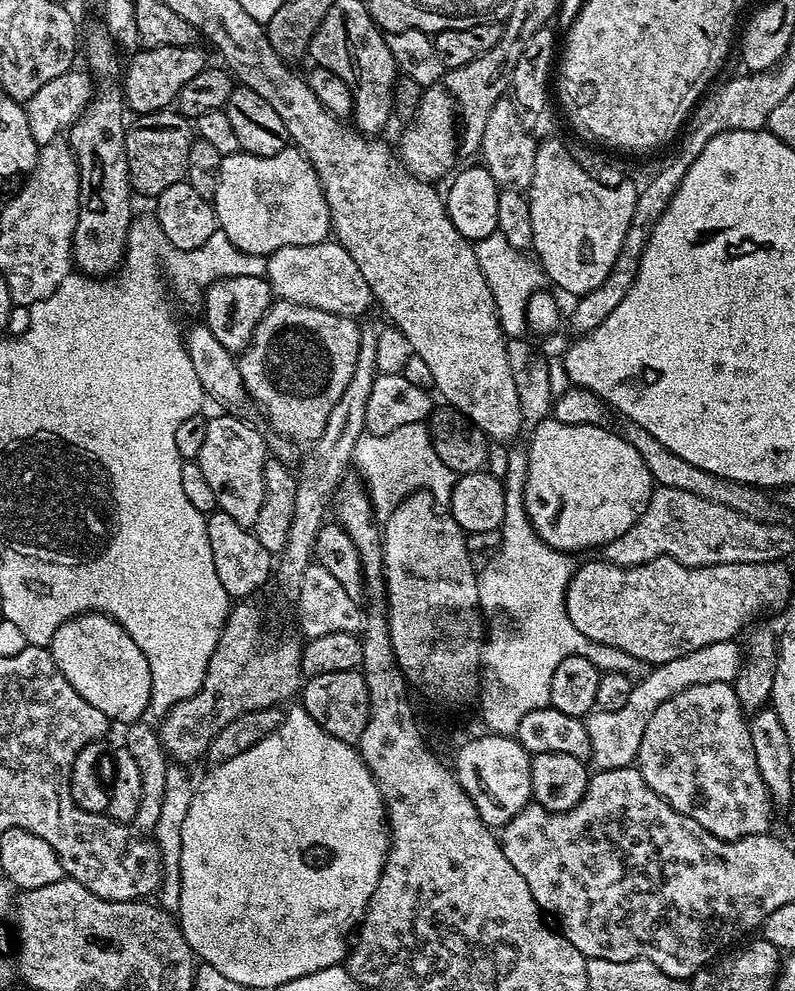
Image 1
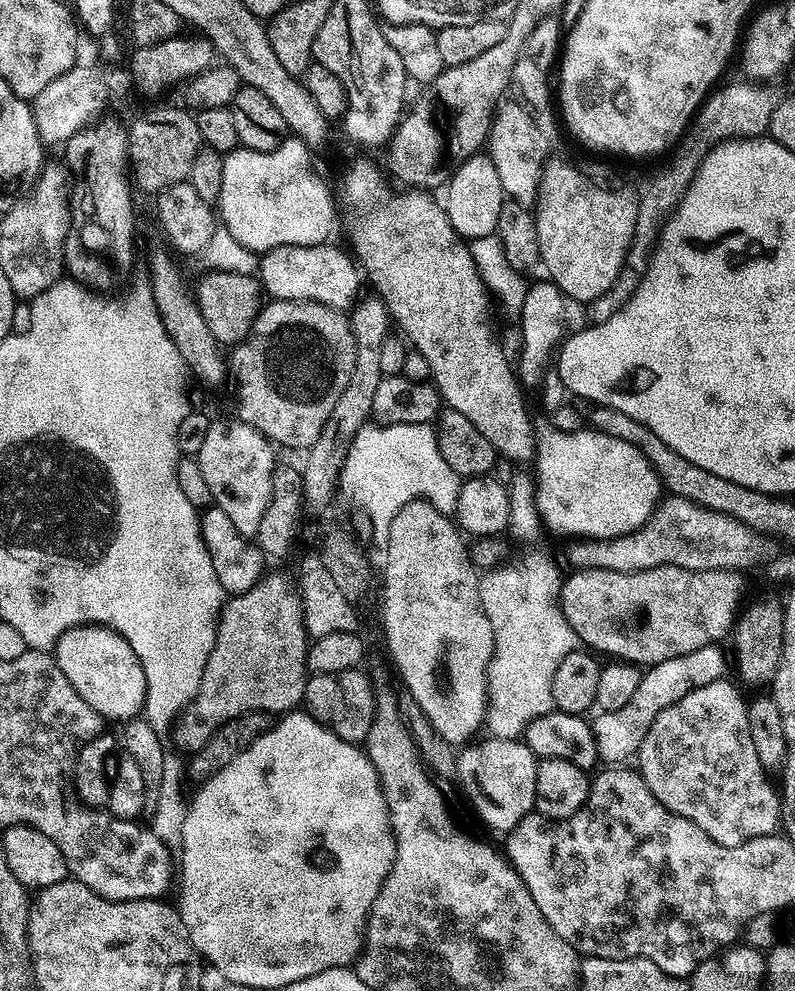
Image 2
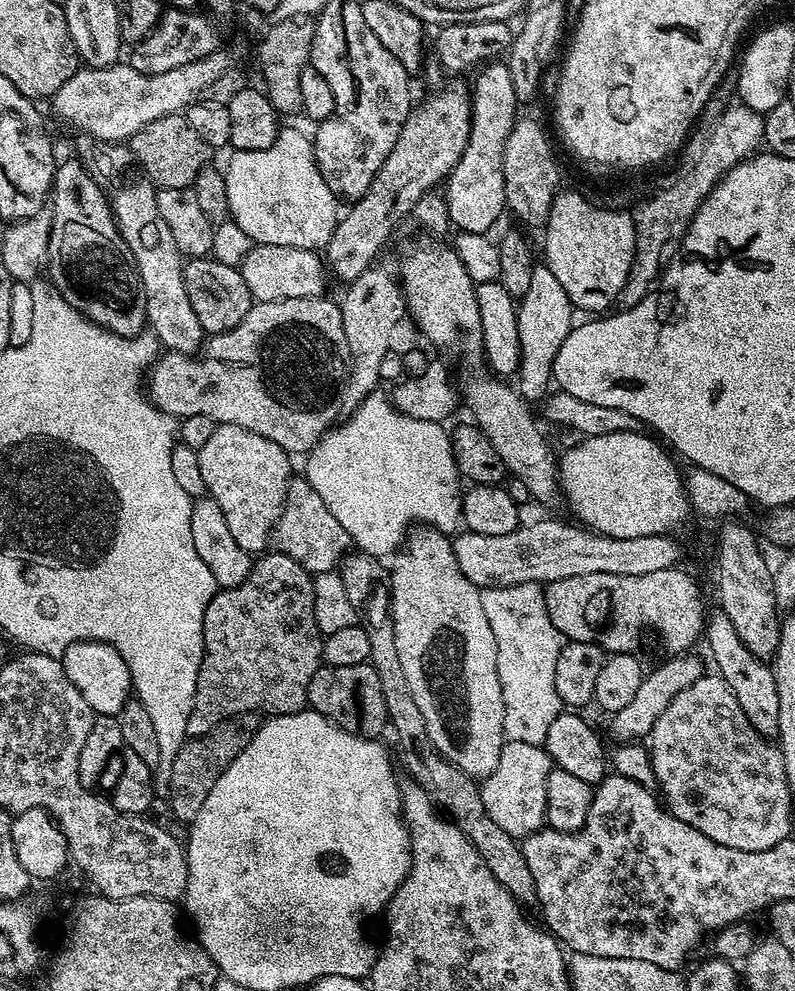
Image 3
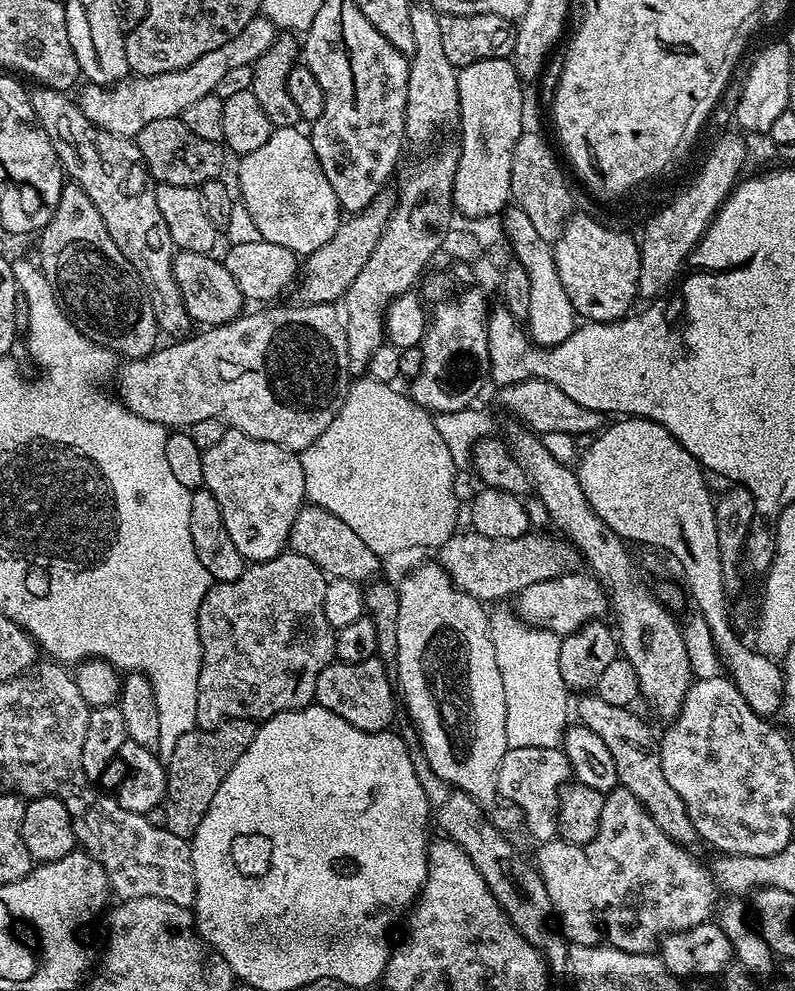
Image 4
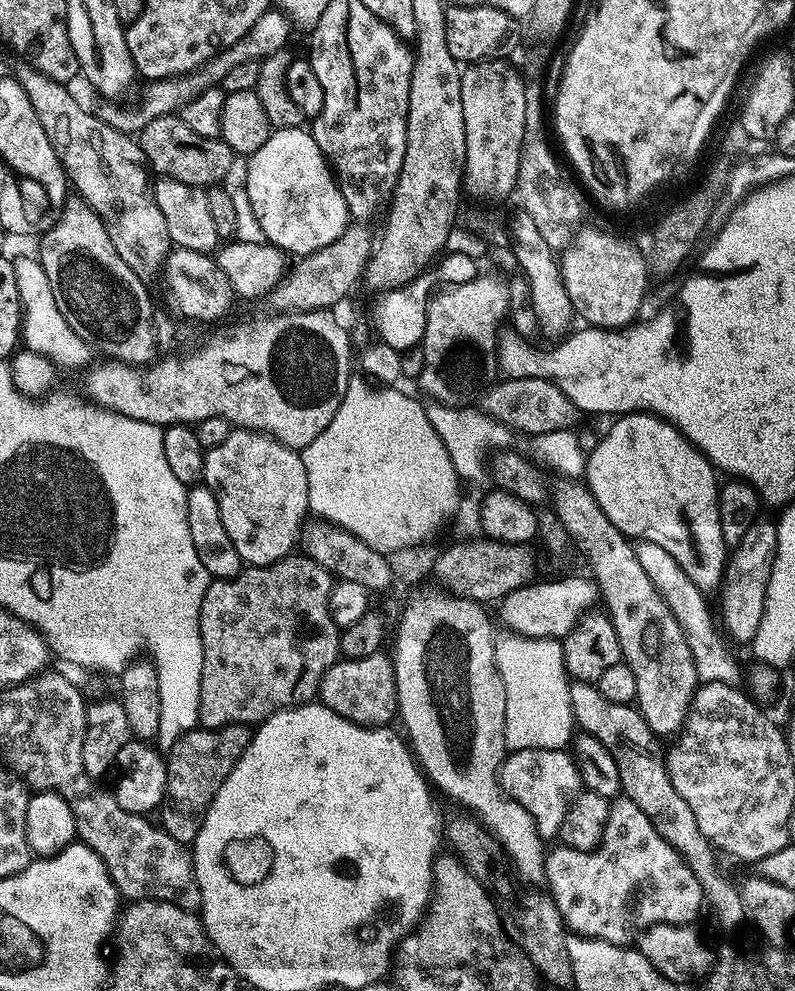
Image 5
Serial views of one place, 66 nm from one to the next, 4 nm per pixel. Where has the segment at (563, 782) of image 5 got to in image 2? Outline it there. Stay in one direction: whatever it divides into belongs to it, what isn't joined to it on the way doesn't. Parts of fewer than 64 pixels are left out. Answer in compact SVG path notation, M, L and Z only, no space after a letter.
M487 738L482 744L465 747L456 758L455 775L476 807L480 820L496 832L507 834L516 829L522 818L533 815L536 807L538 758L523 739L498 740Z

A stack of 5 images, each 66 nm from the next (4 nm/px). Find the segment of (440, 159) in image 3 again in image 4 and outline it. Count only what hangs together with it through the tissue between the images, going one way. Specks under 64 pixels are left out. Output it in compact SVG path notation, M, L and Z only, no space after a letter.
M395 191L380 192L374 198L374 202L370 202L370 206L341 219L338 230L334 230L334 238L330 238L326 246L318 246L318 250L307 253L302 264L302 275L298 280L299 299L303 303L335 305L344 297L350 282L354 282L362 266L366 266L366 258L374 254L374 246L378 246L378 238L382 238L396 208L396 198Z

